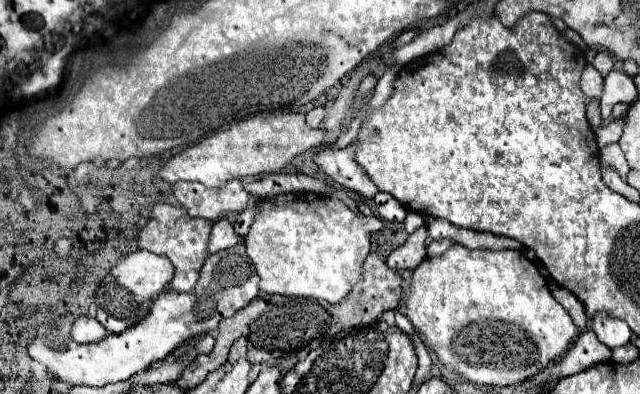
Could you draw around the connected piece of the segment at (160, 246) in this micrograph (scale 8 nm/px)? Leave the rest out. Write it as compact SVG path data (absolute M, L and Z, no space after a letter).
M155 204L151 210L151 218L145 224L145 228L139 230L137 234L137 246L143 250L149 250L159 256L167 256L173 262L175 276L169 282L167 290L171 292L189 292L197 284L199 270L209 256L207 252L207 242L209 242L209 232L211 232L213 222L205 218L191 218L185 208L181 206L169 206L169 204Z

